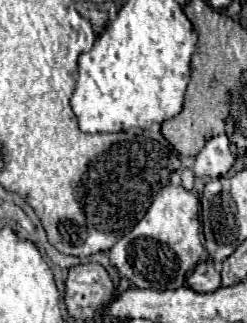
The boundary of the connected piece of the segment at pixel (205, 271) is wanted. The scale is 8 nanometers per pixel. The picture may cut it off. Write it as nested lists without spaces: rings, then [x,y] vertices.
[[[200,261],[194,271],[188,273],[186,283],[198,293],[210,293],[220,287],[220,273],[214,269],[212,261]]]

